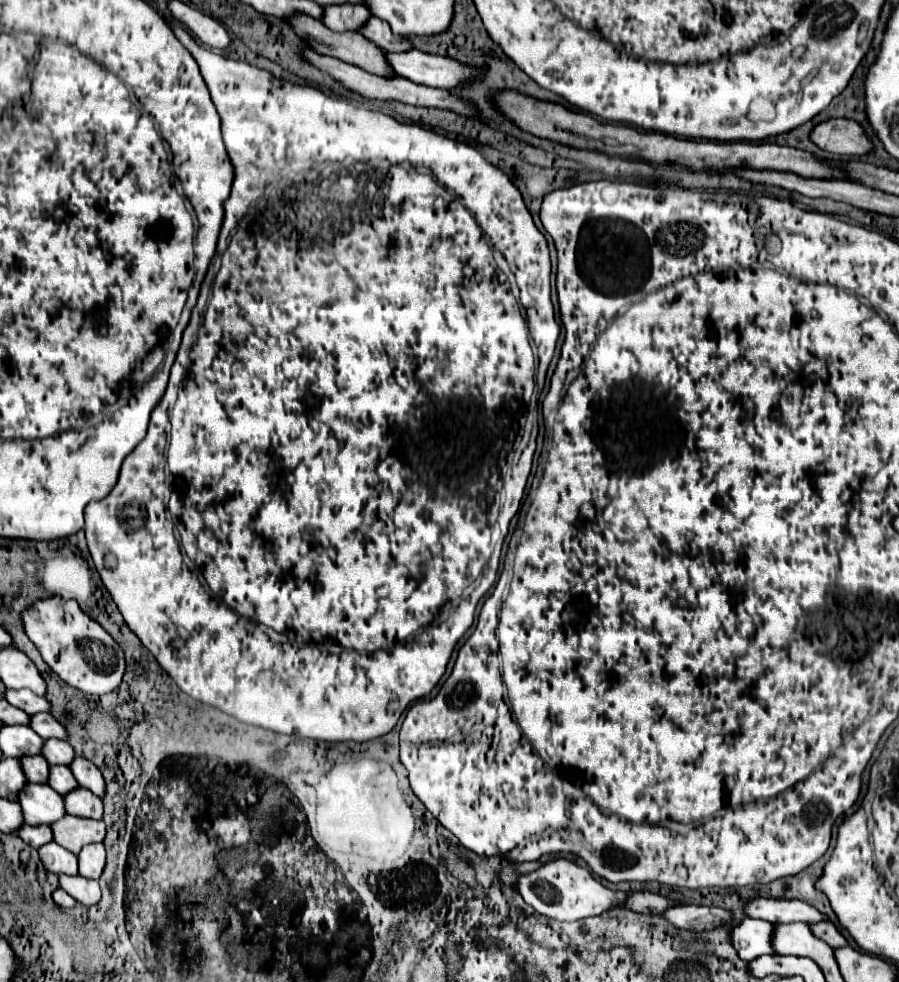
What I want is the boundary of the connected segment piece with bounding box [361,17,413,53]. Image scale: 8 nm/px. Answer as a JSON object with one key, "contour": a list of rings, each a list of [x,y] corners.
{"contour":[[[371,17],[371,21],[367,21],[367,25],[361,29],[361,33],[363,33],[363,37],[373,41],[387,53],[401,53],[401,51],[413,49],[413,43],[407,37],[395,35],[391,31],[389,23],[383,19],[377,19],[377,17]]]}

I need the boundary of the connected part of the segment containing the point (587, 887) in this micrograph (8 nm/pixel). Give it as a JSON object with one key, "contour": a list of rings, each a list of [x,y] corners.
{"contour":[[[557,859],[557,861],[543,865],[541,869],[533,871],[533,873],[519,875],[517,889],[523,895],[525,903],[535,907],[535,911],[539,911],[541,915],[547,915],[551,919],[557,919],[557,921],[577,921],[577,919],[585,919],[585,917],[595,917],[595,915],[607,913],[611,909],[623,907],[627,901],[625,891],[611,891],[611,889],[603,887],[587,869],[575,865],[567,859]]]}

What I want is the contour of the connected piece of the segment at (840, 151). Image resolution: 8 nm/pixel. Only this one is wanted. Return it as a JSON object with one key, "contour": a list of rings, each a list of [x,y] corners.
{"contour":[[[829,119],[815,127],[811,139],[835,155],[869,155],[873,143],[865,129],[853,119]]]}

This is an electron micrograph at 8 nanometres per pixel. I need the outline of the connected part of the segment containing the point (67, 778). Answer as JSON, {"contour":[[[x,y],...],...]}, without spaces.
{"contour":[[[51,765],[51,777],[49,777],[49,785],[59,793],[59,795],[67,795],[73,789],[79,787],[77,779],[73,777],[69,767],[63,765]]]}

